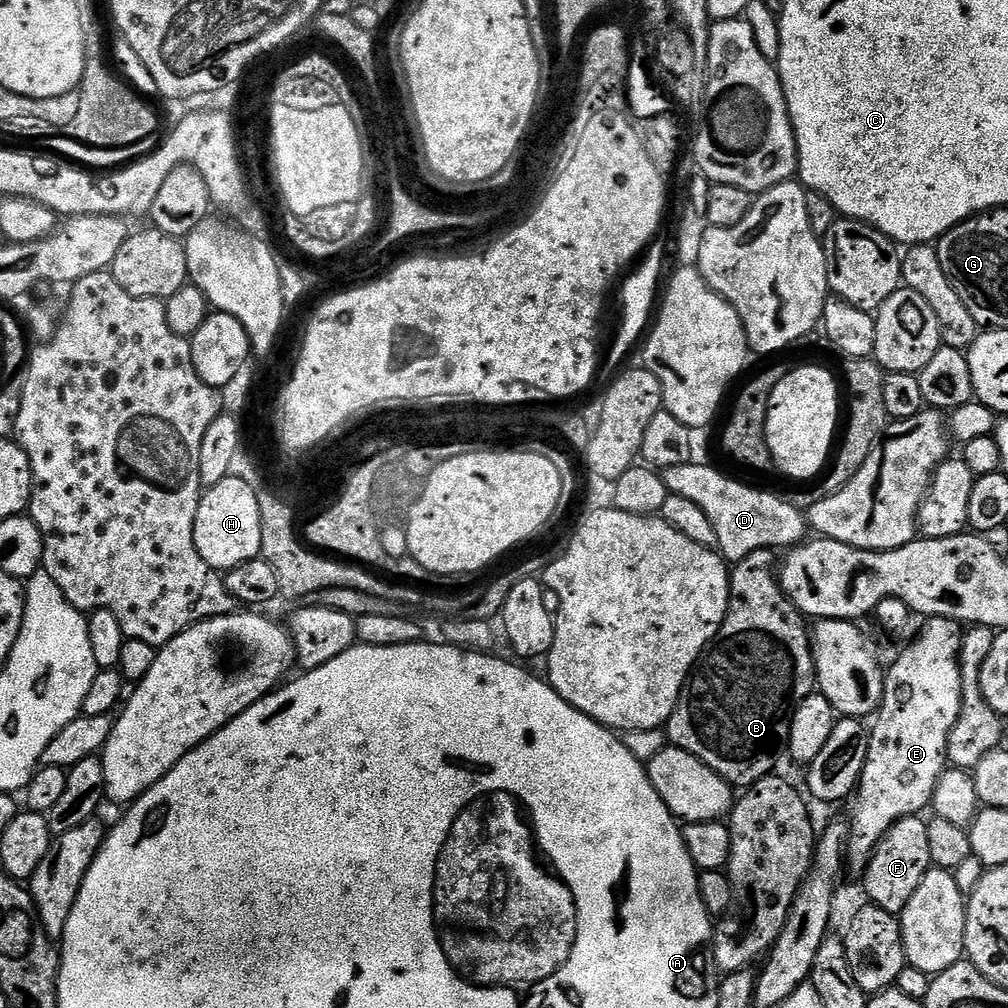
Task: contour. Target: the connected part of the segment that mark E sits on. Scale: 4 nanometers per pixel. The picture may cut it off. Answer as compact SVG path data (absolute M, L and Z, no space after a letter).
M941 616L925 619L916 641L893 662L887 665L884 678L884 697L870 724L866 766L860 775L852 804L852 820L848 824L846 868L850 873L862 874L872 860L872 853L899 820L920 816L923 808L932 803L934 786L948 764L948 735L958 722L962 706L962 678L960 677L960 637L962 628L955 620Z

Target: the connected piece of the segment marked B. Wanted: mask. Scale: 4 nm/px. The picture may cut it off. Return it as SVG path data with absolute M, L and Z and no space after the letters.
M763 548L762 550L754 550L754 554L735 561L728 582L728 617L722 622L722 626L711 644L704 649L704 655L696 661L695 669L686 685L686 694L681 695L680 701L676 703L676 708L673 710L672 716L666 725L667 739L675 747L694 754L694 758L698 758L706 766L710 766L710 770L717 772L726 783L740 790L751 788L763 776L769 775L775 769L772 767L775 766L776 759L779 758L780 752L782 756L782 753L788 746L788 735L790 734L790 726L792 725L793 712L795 712L796 708L807 696L812 695L816 688L814 645L810 639L810 632L806 624L804 628L804 623L806 623L805 617L793 606L792 601L784 595L784 592L780 588L777 572L778 556L777 560L776 556L777 553L773 549Z

